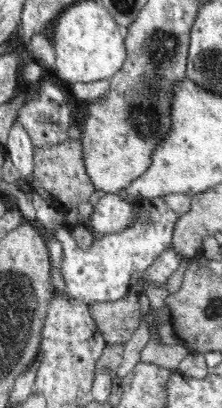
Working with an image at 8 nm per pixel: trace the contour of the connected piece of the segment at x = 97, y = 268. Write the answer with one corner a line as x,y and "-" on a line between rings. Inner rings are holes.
120,188
116,195
120,195
138,211
136,222
122,232
105,234
85,249
76,245
66,223
50,232
54,239
62,243
60,271
65,279
66,291
87,305
90,302
118,301
124,298
132,288
133,275
142,274
162,251
172,245
173,230
179,215
167,205
162,196
131,198
127,188

